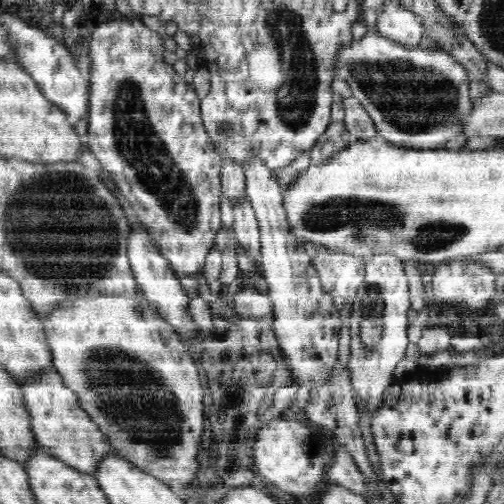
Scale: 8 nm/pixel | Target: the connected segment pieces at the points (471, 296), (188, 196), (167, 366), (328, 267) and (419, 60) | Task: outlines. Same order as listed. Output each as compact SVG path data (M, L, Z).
M450 264L450 266L440 266L434 274L432 280L432 288L434 288L434 296L442 298L446 302L454 302L454 304L466 304L470 308L482 308L486 304L490 304L492 298L496 298L496 290L494 290L494 274L486 268L478 268L474 264L468 264L466 268L462 264Z
M114 20L96 27L89 40L90 87L89 130L86 146L101 162L104 171L130 201L136 221L146 229L154 246L178 276L203 274L220 221L222 158L214 148L201 119L201 100L184 78L164 62L164 40L140 20Z
M140 293L134 298L126 298L123 295L104 295L98 298L80 298L80 300L68 300L60 307L54 307L48 314L41 316L44 324L46 342L49 351L53 353L53 368L63 378L63 383L77 393L80 408L84 409L92 417L94 424L105 433L110 446L117 455L136 465L154 478L165 482L178 482L178 484L190 484L196 480L198 462L196 454L200 450L200 436L204 430L204 392L198 375L198 368L194 360L184 349L184 342L176 333L176 329L162 318L156 308Z
M319 247L311 263L330 296L352 298L364 284L364 260L360 257Z
M368 30L363 38L349 47L342 47L337 54L336 79L348 84L351 96L359 100L368 111L375 127L388 142L406 148L438 148L447 140L464 132L465 120L473 110L468 74L465 66L454 60L440 46L426 50L406 48L395 40L384 38L376 30Z

